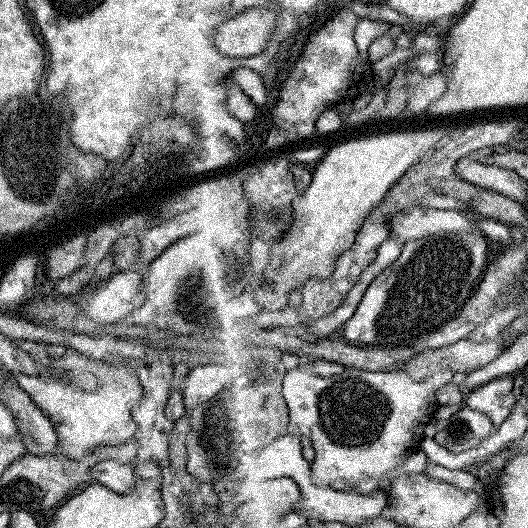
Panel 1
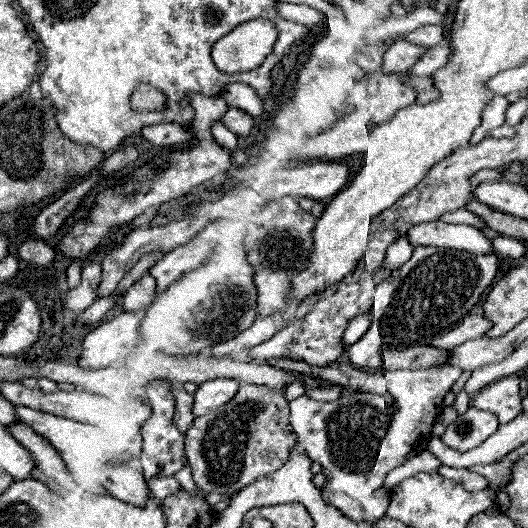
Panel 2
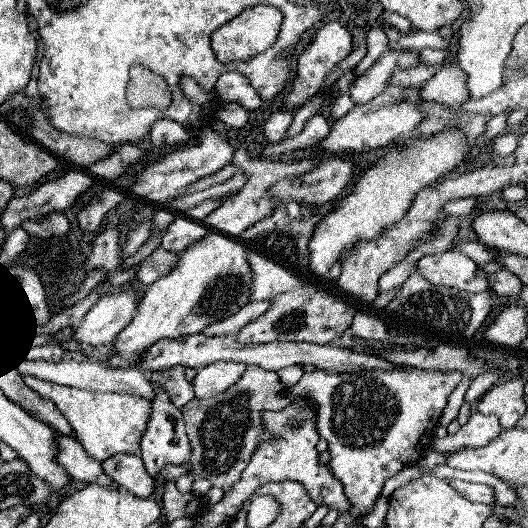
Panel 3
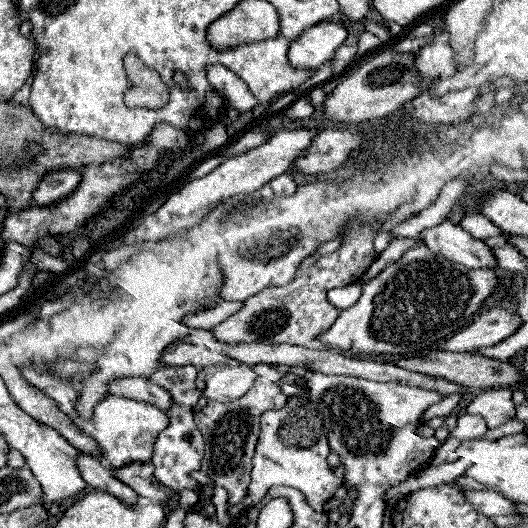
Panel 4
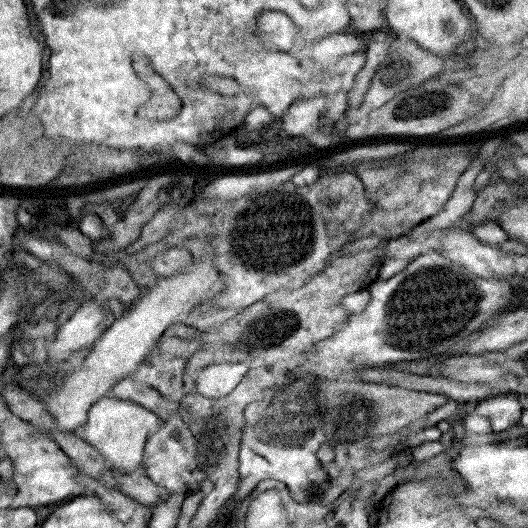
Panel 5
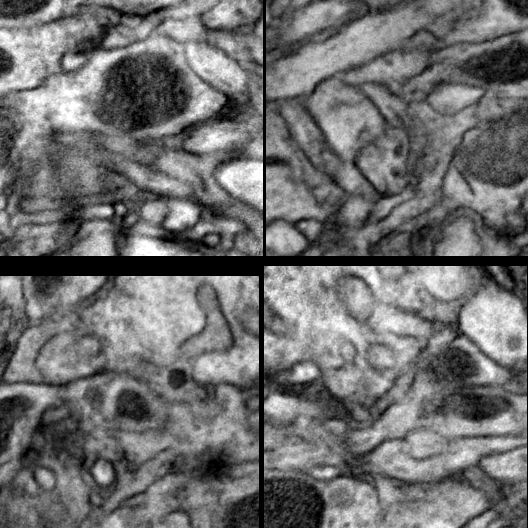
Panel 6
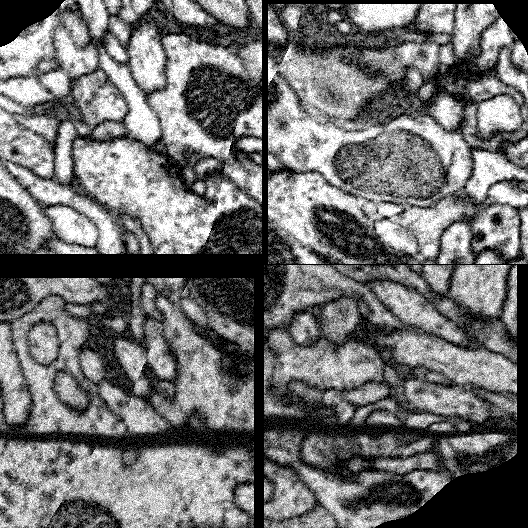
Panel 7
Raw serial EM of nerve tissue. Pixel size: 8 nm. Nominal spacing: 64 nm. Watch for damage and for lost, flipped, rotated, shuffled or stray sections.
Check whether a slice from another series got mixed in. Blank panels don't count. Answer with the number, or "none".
none

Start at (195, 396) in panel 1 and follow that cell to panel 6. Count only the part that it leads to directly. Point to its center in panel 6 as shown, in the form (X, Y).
(450, 98)

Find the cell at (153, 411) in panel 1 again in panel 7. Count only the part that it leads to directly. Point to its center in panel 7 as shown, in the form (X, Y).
(496, 226)

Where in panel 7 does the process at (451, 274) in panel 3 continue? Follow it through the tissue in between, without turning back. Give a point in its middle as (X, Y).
(147, 60)

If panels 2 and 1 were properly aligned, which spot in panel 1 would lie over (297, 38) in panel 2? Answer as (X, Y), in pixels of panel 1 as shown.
(302, 27)

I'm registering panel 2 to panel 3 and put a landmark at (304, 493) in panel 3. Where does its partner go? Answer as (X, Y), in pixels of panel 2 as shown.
(303, 513)

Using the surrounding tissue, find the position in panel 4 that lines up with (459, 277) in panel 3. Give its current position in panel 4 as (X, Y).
(457, 248)

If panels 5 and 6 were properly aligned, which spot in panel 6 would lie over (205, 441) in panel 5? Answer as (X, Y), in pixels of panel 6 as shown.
(419, 150)

